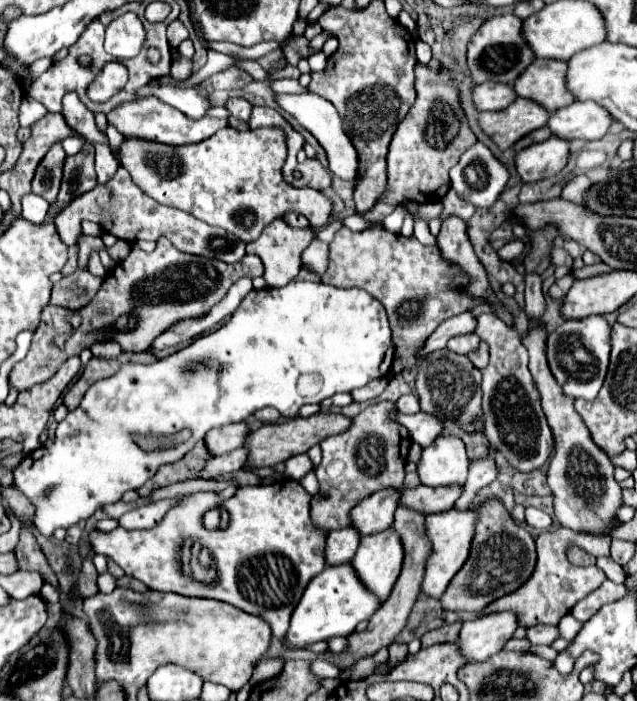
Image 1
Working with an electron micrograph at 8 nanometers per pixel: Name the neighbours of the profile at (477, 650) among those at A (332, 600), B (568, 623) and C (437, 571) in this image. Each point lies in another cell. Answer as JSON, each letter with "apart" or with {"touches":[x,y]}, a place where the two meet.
{"A":"apart","B":"apart","C":"apart"}

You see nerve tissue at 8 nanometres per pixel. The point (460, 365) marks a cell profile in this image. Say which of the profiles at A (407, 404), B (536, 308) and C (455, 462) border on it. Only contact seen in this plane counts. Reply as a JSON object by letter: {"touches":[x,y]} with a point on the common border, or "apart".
{"A":{"touches":[418,400]},"B":"apart","C":{"touches":[460,440]}}

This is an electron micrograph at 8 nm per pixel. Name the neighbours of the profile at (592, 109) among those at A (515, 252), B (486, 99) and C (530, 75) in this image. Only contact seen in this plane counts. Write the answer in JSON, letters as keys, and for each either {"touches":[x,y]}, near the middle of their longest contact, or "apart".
{"A":"apart","B":"apart","C":{"touches":[563,107]}}

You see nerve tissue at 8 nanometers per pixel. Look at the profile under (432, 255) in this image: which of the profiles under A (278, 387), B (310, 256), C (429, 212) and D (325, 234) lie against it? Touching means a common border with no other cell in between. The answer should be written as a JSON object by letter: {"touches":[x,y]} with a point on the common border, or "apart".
{"A":{"touches":[377,301]},"B":{"touches":[328,259]},"C":"apart","D":{"touches":[335,233]}}

